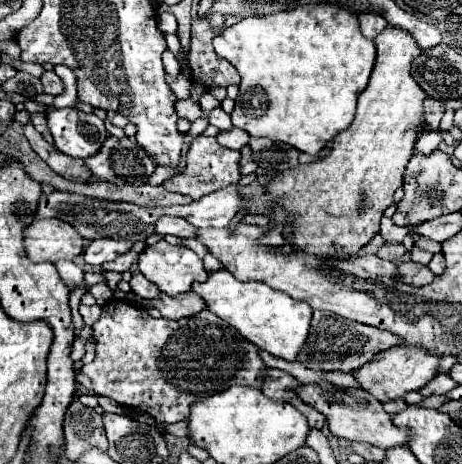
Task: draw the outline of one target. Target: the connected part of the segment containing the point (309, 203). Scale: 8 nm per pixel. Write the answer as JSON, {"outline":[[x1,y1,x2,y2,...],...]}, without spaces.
{"outline":[[387,24,385,30,375,38,375,46,377,62,365,92,361,92,357,100,357,116,349,128,333,138,333,148,329,156,285,172,261,174,249,186,239,188,239,192,249,198,245,210,249,214,267,214,267,202,273,202,273,206,283,206,291,216,291,224,287,228,290,235,286,235,288,240,295,249,315,256,355,256,359,248,365,246,373,238,373,234,379,232,379,220,383,216,383,210,393,204,393,194,401,186,405,166,411,160,415,152,415,142,425,126,423,102,427,94,411,76,411,64,421,54,417,40,409,32,403,32,403,28]]}

